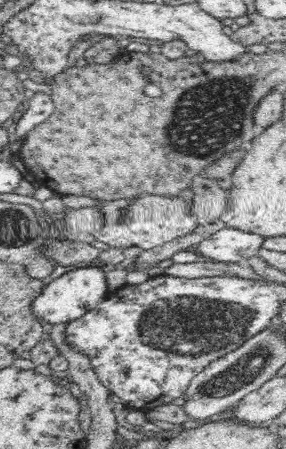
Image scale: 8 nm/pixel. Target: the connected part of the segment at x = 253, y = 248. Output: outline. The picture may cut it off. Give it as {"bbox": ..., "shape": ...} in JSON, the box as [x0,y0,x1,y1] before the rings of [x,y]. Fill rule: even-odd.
{"bbox":[195,228,264,263],"shape":[[[224,228],[198,243],[195,252],[202,260],[247,263],[258,254],[264,240],[254,233]]]}

